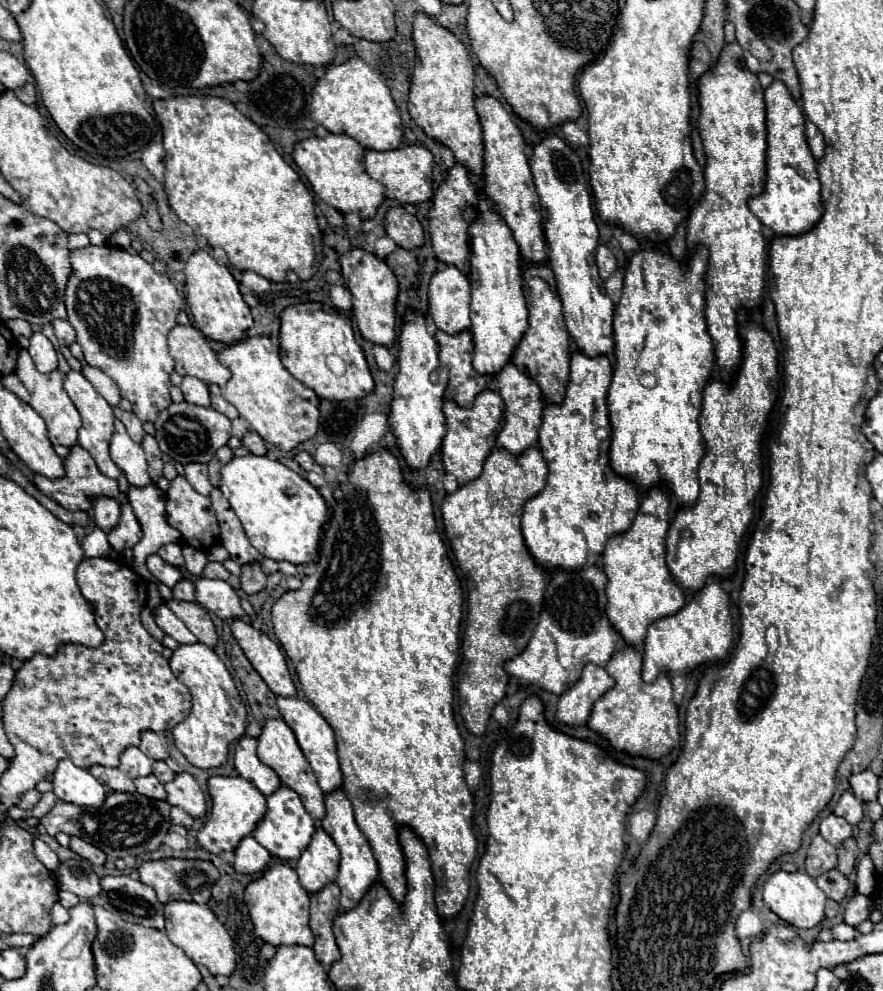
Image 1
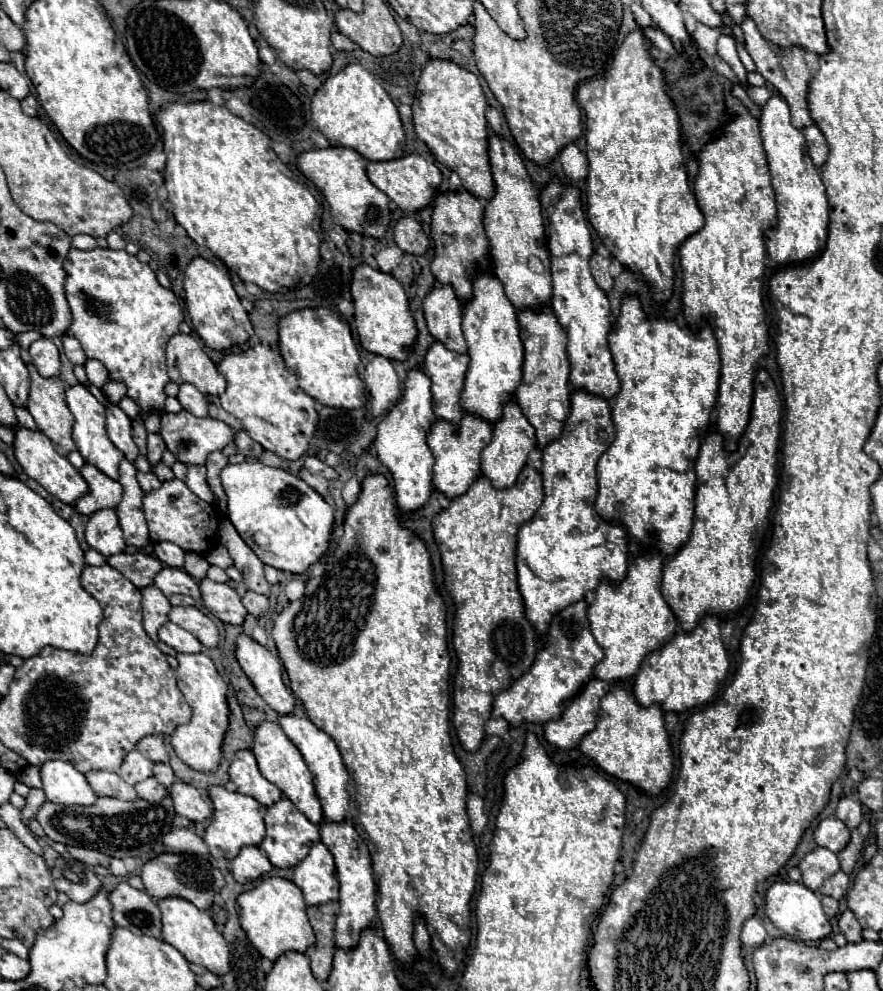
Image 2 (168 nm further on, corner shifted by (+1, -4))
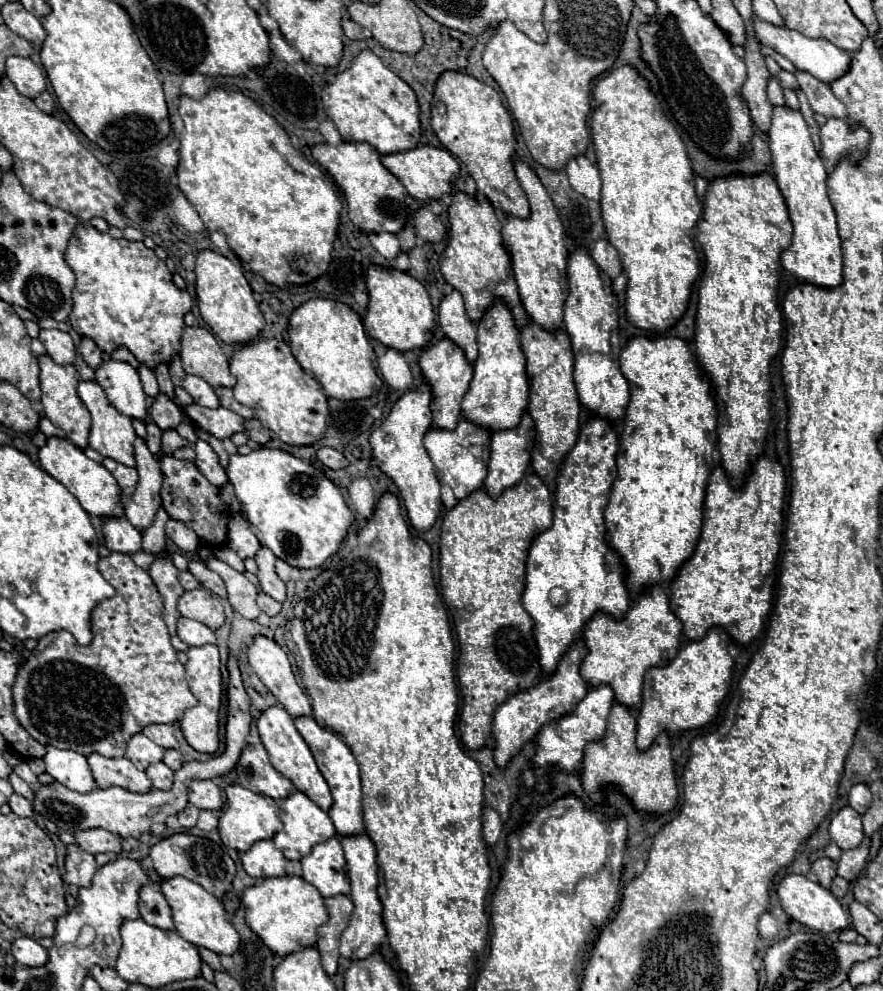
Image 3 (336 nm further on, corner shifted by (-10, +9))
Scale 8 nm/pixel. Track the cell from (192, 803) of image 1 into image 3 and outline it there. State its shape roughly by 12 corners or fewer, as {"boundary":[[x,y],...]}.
{"boundary":[[193,781],[189,803],[219,811],[221,789],[215,781]]}

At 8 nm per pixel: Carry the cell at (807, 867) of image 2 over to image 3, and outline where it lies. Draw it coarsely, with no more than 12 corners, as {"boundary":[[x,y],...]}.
{"boundary":[[817,859],[811,865],[817,881],[831,887],[837,871],[837,863],[827,859]]}

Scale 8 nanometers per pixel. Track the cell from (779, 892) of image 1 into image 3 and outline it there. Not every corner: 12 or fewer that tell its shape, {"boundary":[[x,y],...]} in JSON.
{"boundary":[[803,875],[777,887],[783,911],[813,931],[849,927],[829,889]]}

